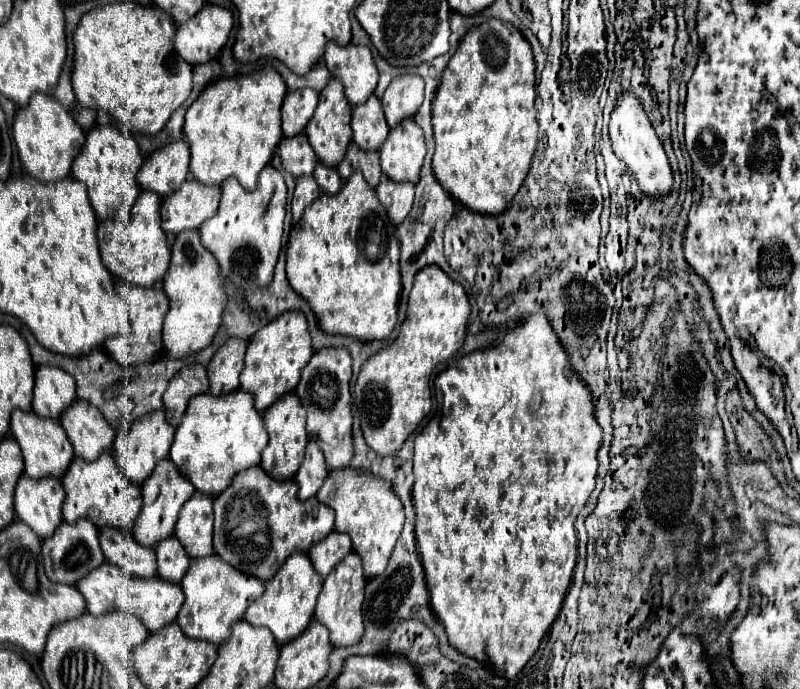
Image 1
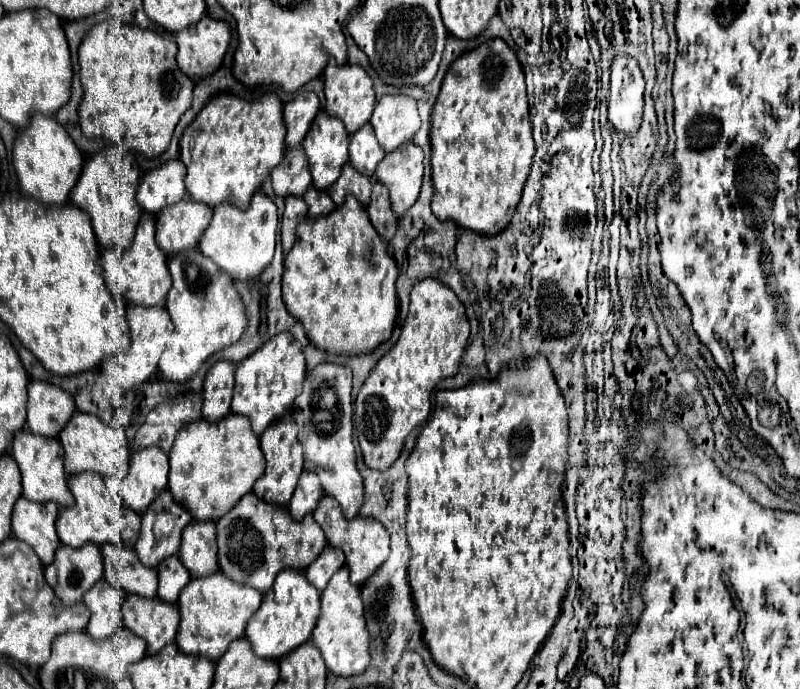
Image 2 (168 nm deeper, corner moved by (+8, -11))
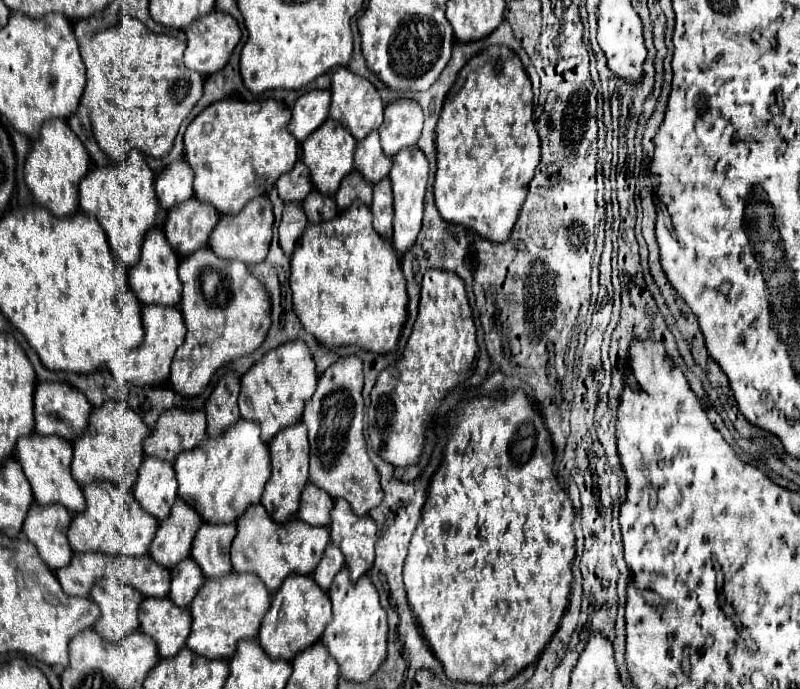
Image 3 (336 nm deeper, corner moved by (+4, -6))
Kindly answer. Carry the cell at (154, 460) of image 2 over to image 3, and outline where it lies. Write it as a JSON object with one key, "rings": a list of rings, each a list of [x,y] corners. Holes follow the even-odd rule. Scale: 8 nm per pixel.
{"rings":[[[145,456],[133,486],[133,496],[143,506],[143,510],[163,520],[177,496],[173,464],[161,458]]]}

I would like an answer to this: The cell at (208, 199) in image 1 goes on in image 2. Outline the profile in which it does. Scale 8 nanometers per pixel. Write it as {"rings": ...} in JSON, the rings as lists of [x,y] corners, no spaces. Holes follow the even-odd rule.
{"rings":[[[183,199],[171,207],[165,207],[157,215],[159,247],[169,255],[197,247],[211,217],[213,209],[193,199]]]}

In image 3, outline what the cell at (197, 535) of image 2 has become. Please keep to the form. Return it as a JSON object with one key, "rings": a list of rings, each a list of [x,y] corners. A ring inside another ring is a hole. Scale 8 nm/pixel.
{"rings":[[[205,522],[199,528],[199,534],[195,536],[195,542],[191,546],[191,558],[199,564],[203,574],[207,578],[221,578],[223,574],[231,572],[231,560],[229,560],[229,546],[235,538],[235,526],[215,526]]]}

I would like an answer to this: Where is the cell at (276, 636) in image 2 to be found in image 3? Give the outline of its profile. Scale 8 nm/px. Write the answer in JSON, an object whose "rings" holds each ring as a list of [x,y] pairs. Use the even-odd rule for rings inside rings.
{"rings":[[[291,574],[291,578],[287,578],[287,582],[283,582],[283,586],[273,594],[271,608],[263,616],[257,640],[271,658],[291,660],[299,650],[305,650],[321,638],[331,616],[329,594],[319,588],[309,574]]]}

